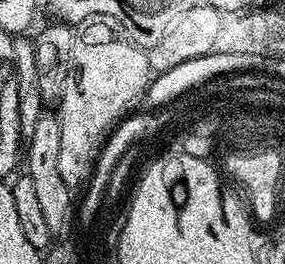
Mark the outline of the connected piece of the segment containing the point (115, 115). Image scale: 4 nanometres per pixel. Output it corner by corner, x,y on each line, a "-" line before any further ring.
103,19
92,20
87,27
83,34
76,36
71,47
71,66
62,78
63,94
57,108
61,127
57,167
61,170
61,179
65,179
72,191
78,190
78,185
82,186
92,176
112,130
135,104
142,102
153,80
147,50
142,45
136,45
130,36
118,37
116,30

